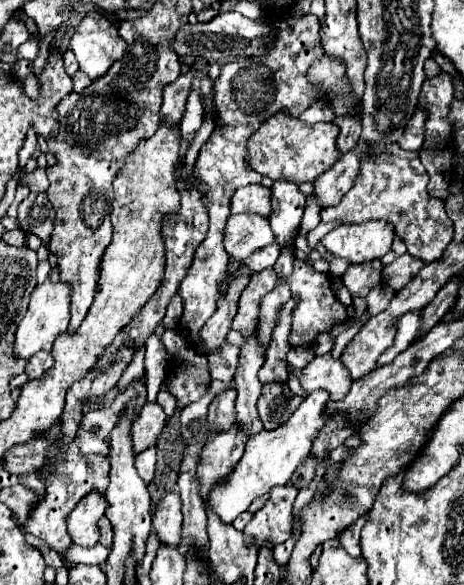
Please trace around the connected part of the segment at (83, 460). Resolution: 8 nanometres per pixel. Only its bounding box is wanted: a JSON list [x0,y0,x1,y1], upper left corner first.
[25,378,147,554]

